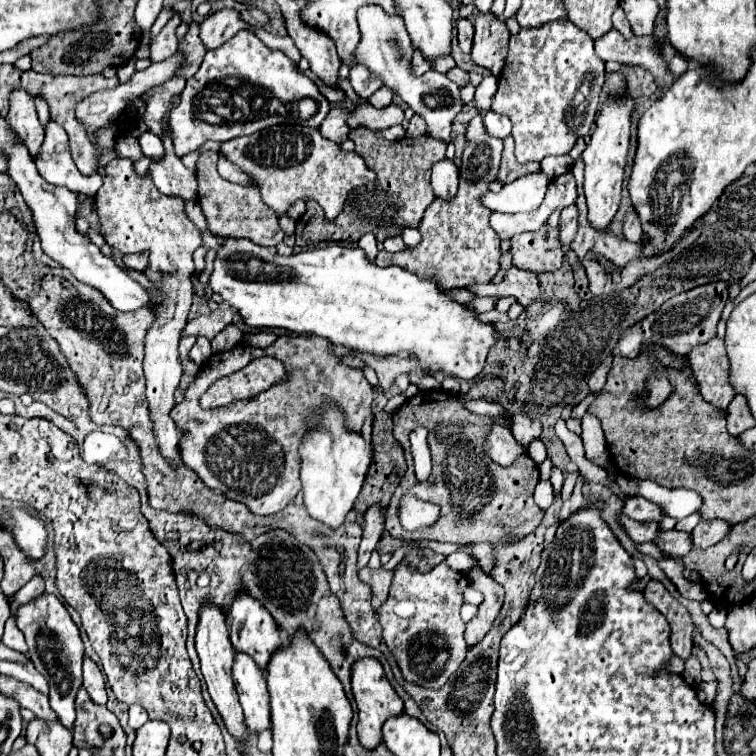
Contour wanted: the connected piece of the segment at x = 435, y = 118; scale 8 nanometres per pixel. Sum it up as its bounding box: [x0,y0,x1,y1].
[357,6,461,140]

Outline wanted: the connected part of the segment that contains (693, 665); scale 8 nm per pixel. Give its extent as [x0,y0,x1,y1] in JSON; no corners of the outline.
[681,655,702,686]

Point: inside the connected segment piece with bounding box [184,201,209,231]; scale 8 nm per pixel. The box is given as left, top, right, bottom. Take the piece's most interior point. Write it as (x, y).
(193, 211)

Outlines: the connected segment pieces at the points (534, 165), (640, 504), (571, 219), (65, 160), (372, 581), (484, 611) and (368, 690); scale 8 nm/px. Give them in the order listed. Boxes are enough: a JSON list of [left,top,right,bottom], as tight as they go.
[[497,136,541,184],[623,496,663,522],[559,206,577,246],[35,120,103,196],[359,568,393,610],[465,566,503,648],[351,658,403,750]]

